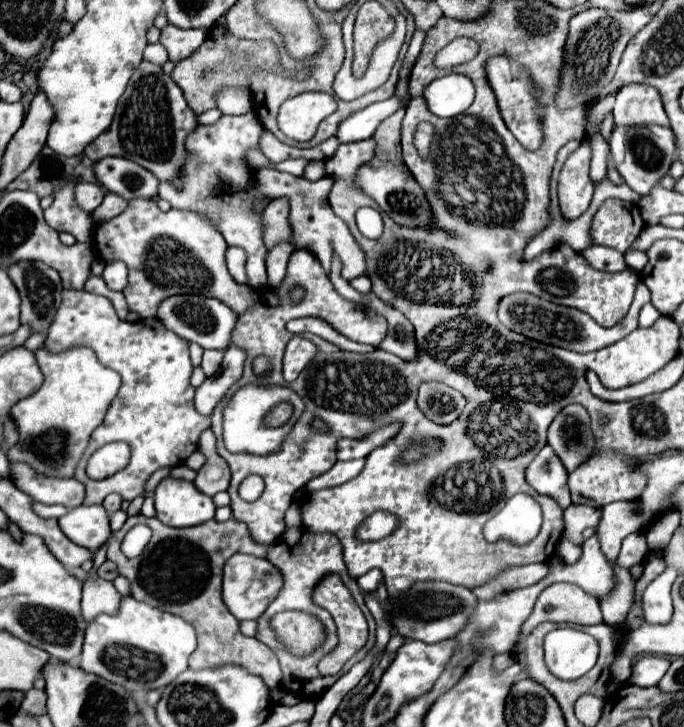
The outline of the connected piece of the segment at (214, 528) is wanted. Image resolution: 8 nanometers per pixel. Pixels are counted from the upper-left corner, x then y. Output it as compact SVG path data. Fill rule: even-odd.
M134 515L128 517L124 527L112 533L108 541L108 559L114 561L118 565L118 573L128 579L132 597L166 613L178 615L196 629L198 647L190 657L192 669L236 663L246 667L250 673L260 675L270 689L276 689L282 677L276 653L272 653L272 649L268 649L268 645L260 643L258 639L244 637L238 629L238 619L222 601L222 567L224 561L236 553L266 557L266 545L254 543L250 539L248 527L236 519L228 519L224 523L212 519L196 527L174 529L160 523L156 517L148 519L144 515ZM134 523L146 523L152 529L152 539L140 557L128 559L120 551L120 543Z

